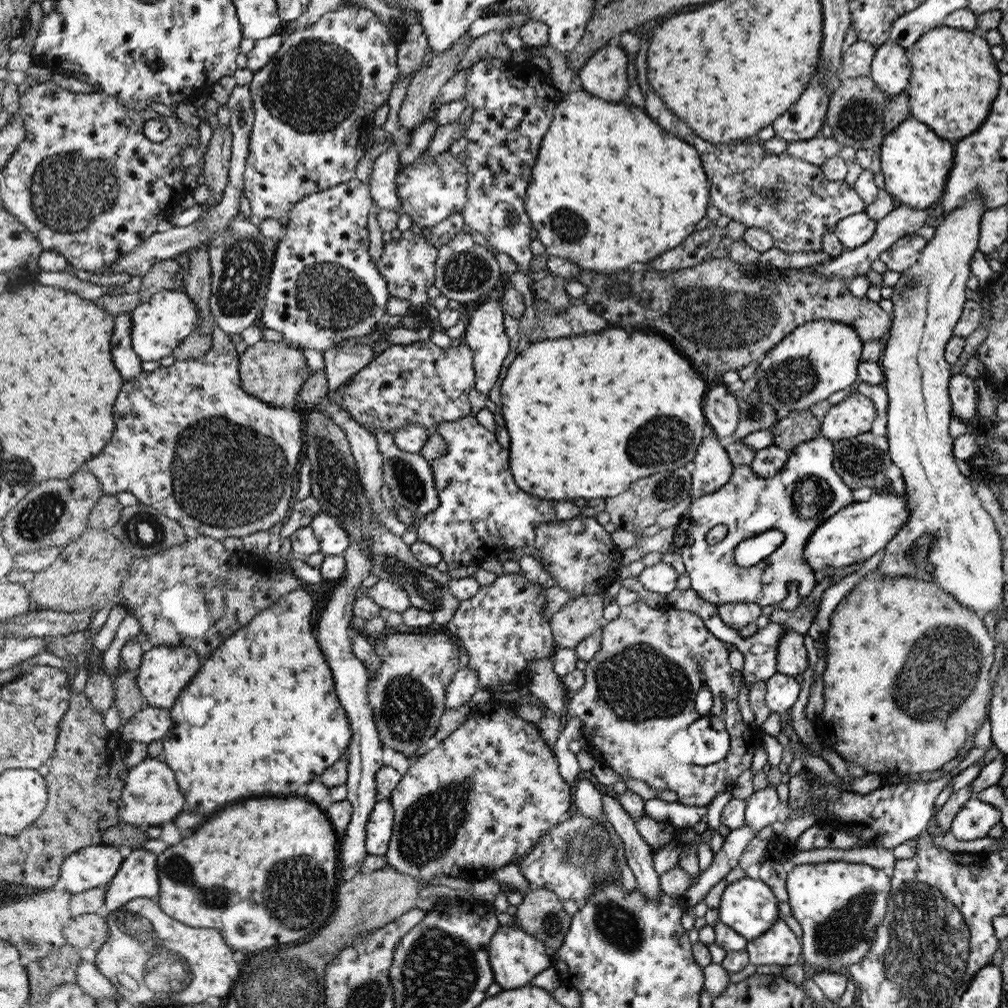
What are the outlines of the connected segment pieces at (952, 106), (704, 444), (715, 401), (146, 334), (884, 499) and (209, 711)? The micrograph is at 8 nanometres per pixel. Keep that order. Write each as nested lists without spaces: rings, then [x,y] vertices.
[[[938,26],[925,33],[917,44],[908,50],[908,58],[911,75],[906,91],[912,110],[910,116],[926,123],[926,126],[946,140],[959,140],[976,133],[984,124],[984,120],[988,120],[988,112],[992,102],[996,100],[1002,75],[996,68],[996,62],[990,54],[990,46],[984,37],[974,36],[974,31]]]
[[[703,438],[691,472],[692,489],[690,496],[700,498],[717,492],[721,486],[728,484],[733,476],[734,464],[729,452],[720,446],[716,438]]]
[[[716,381],[706,390],[705,416],[718,436],[730,442],[739,424],[739,404],[727,386]]]
[[[165,290],[152,295],[148,302],[140,302],[139,305],[131,312],[132,322],[132,346],[138,352],[138,356],[142,358],[142,362],[158,362],[166,356],[173,354],[173,349],[176,349],[190,333],[197,327],[199,312],[197,306],[193,303],[193,299],[183,290]]]
[[[893,491],[873,493],[864,502],[854,501],[824,521],[824,524],[814,530],[814,534],[805,544],[803,558],[814,573],[819,574],[824,568],[840,569],[856,562],[865,561],[884,549],[887,544],[898,536],[902,526],[908,522],[909,508],[907,496],[895,495]]]
[[[304,587],[293,590],[281,596],[272,606],[258,613],[249,624],[238,629],[234,636],[230,636],[214,654],[206,660],[206,666],[202,666],[202,674],[198,672],[193,680],[189,682],[188,688],[182,689],[176,704],[169,710],[172,719],[176,723],[172,732],[162,738],[162,759],[169,763],[177,782],[182,782],[182,794],[186,794],[186,810],[196,814],[214,814],[236,800],[246,800],[252,796],[280,796],[280,794],[292,794],[302,784],[308,784],[320,778],[326,769],[330,768],[340,757],[346,757],[349,753],[349,742],[353,738],[352,726],[349,725],[348,712],[340,705],[334,689],[332,670],[324,659],[320,650],[317,636],[314,636],[314,620],[312,620],[312,598]]]

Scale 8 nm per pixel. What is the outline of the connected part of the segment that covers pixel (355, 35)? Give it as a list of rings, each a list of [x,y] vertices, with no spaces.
[[[360,4],[340,5],[336,10],[327,12],[321,16],[314,24],[308,25],[301,31],[294,31],[283,41],[282,47],[278,53],[264,66],[253,74],[253,79],[249,85],[249,91],[253,100],[253,109],[255,112],[255,121],[250,129],[249,151],[243,174],[243,194],[249,200],[252,214],[259,220],[266,218],[275,218],[285,226],[289,221],[289,214],[293,206],[298,204],[302,198],[312,193],[322,192],[340,186],[356,176],[356,165],[364,156],[364,146],[358,142],[362,132],[366,132],[366,120],[362,118],[372,118],[374,110],[386,104],[392,84],[396,84],[399,70],[396,64],[396,52],[398,52],[398,38],[394,35],[390,37],[388,27],[378,19],[372,10],[366,9]]]

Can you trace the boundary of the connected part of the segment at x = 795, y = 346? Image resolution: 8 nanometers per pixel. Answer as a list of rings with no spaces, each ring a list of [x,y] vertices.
[[[824,319],[797,326],[759,360],[755,375],[760,399],[774,406],[774,410],[778,410],[778,416],[784,416],[782,414],[784,410],[791,412],[806,410],[813,404],[827,400],[831,394],[849,388],[859,377],[857,366],[860,365],[862,349],[864,349],[864,342],[861,341],[860,334],[849,324]]]

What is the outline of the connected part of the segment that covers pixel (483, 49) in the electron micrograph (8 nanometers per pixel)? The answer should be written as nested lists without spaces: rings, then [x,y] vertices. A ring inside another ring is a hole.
[[[490,31],[475,38],[466,53],[461,56],[457,72],[467,69],[483,58],[496,57],[509,60],[512,50],[503,42],[501,31]]]

